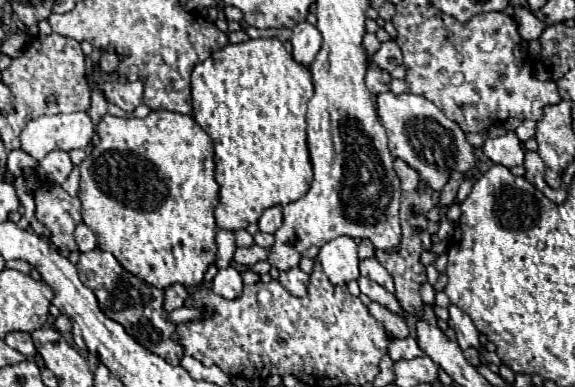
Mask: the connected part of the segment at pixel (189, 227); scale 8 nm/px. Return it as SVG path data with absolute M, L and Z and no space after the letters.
M150 111L148 117L144 119L120 119L112 115L104 115L98 123L98 137L100 143L92 149L92 153L78 165L80 169L80 191L78 199L82 201L82 221L94 231L98 239L98 249L110 251L126 271L132 275L138 275L138 279L158 287L166 289L170 285L184 285L186 289L198 287L204 281L204 275L210 265L216 263L216 221L214 221L214 207L218 203L218 185L214 181L214 143L202 127L190 117L190 115L180 115L180 113L170 113L170 111Z

